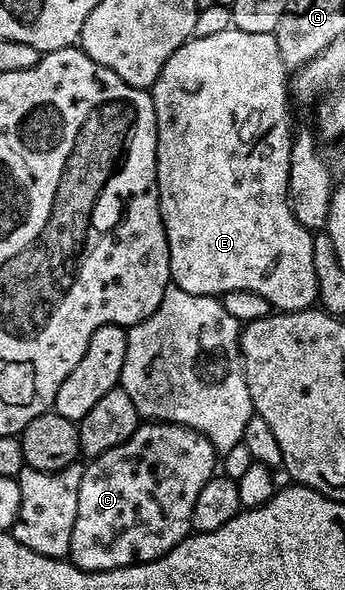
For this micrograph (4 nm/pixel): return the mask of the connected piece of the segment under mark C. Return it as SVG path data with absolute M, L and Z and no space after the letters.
M155 421L141 422L140 428L132 434L122 445L102 453L98 458L91 460L82 473L82 485L78 485L78 517L74 517L74 533L70 533L70 561L83 571L109 571L119 567L129 567L135 563L149 563L160 559L166 552L174 550L178 544L187 539L192 531L192 514L194 501L198 493L202 493L202 485L210 481L218 467L218 453L210 440L201 431L184 427L181 423L158 423Z

